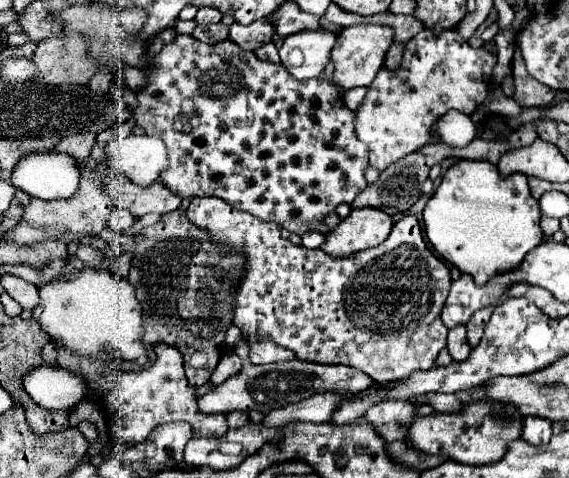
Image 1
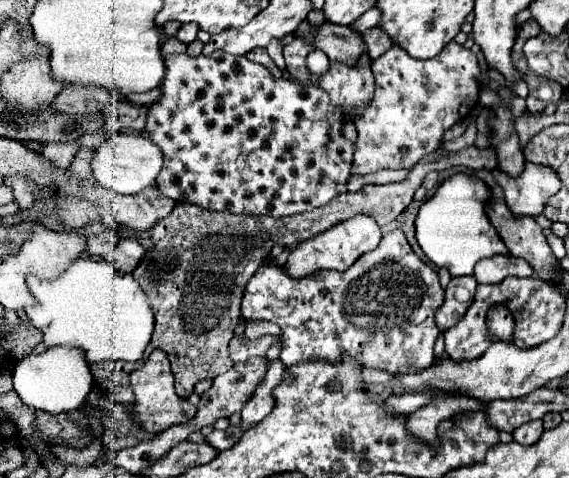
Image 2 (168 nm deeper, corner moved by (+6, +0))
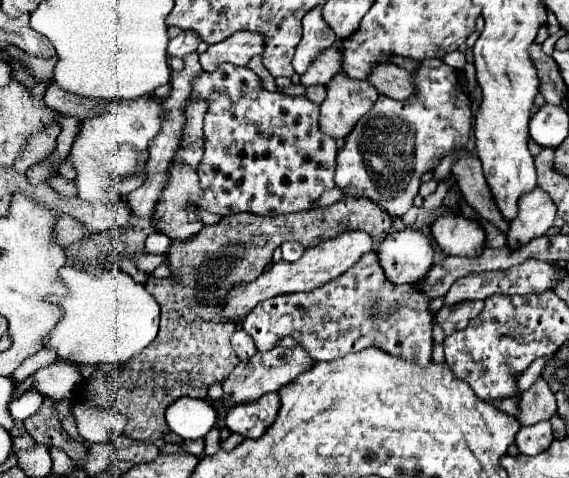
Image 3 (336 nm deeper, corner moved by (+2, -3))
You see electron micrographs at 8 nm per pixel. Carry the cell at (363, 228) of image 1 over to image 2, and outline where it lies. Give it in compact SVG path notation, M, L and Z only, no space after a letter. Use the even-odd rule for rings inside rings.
M356 215L352 219L346 219L346 221L330 227L322 235L316 235L312 239L300 243L290 253L290 257L286 261L286 271L290 271L290 275L310 275L320 269L346 271L362 253L376 249L380 239L382 239L380 225L374 219L370 219L368 215Z

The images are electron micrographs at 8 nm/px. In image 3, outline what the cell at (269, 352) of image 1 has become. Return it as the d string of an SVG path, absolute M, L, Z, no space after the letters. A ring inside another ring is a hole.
M240 328L232 334L230 342L232 342L232 348L234 348L236 356L238 356L242 362L246 362L246 358L250 358L250 356L254 356L254 354L256 354L254 340L252 340L244 330L240 330Z

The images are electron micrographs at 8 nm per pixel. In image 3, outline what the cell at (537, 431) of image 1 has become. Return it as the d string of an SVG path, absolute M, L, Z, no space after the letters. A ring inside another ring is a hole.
M536 422L532 426L524 426L516 434L516 446L522 454L540 454L546 450L546 446L552 444L552 426L550 422Z

